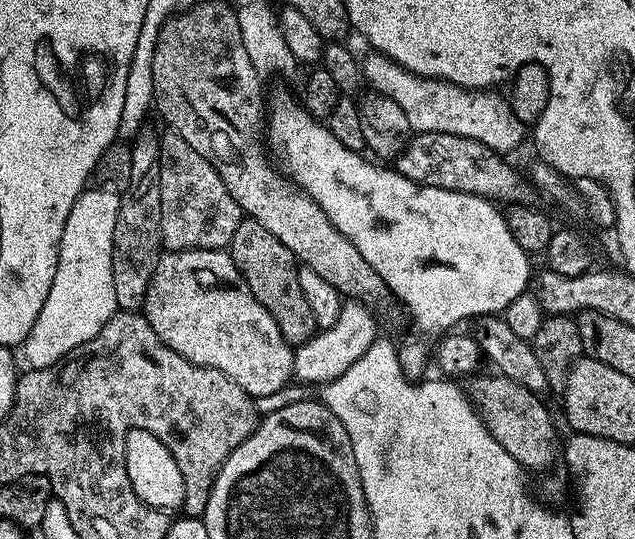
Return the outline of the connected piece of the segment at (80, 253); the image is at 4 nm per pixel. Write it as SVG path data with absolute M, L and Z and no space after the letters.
M90 187L68 211L48 299L44 299L44 307L40 307L40 315L36 315L36 323L32 323L24 342L25 364L29 368L43 369L65 361L73 349L88 343L119 312L116 287L112 287L112 239L121 202L119 194Z

